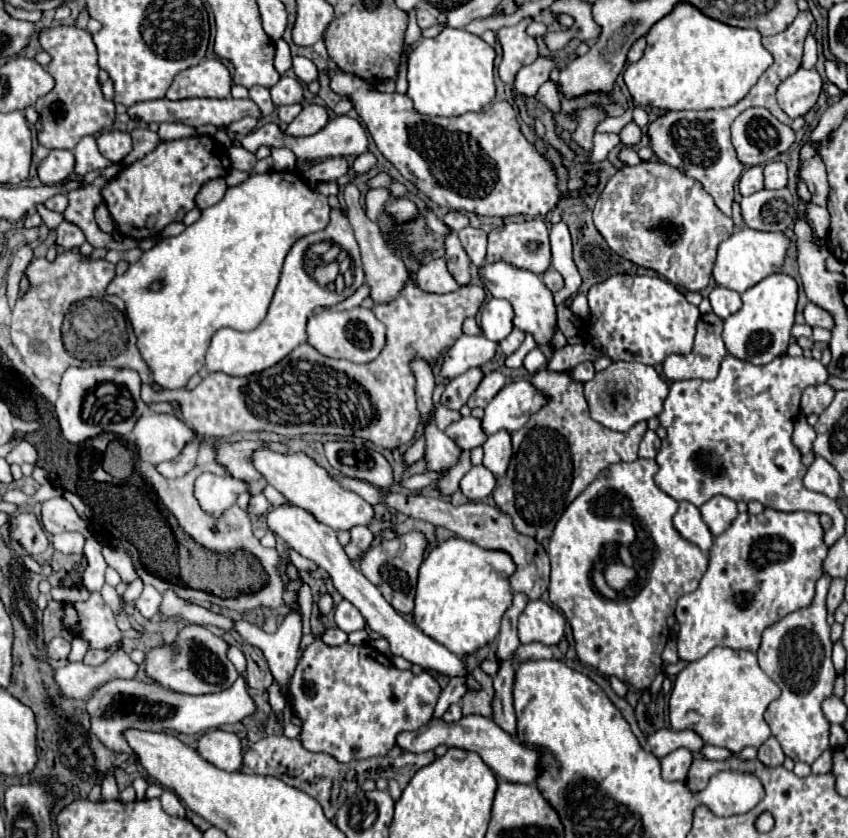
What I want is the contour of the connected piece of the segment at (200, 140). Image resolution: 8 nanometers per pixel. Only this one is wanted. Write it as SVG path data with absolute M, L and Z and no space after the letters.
M194 136L172 142L160 142L156 150L146 154L142 160L124 168L104 190L104 204L108 206L112 220L122 236L136 240L158 236L170 222L184 220L194 204L194 196L204 182L226 176L230 170L228 152L210 136Z

